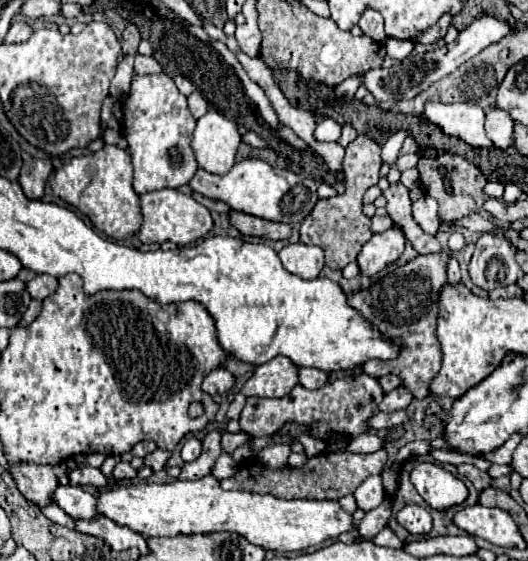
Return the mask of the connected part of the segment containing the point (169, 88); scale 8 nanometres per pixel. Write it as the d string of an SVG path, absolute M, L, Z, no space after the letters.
M132 75L130 93L124 99L124 137L134 165L134 191L138 195L156 189L180 189L194 177L198 163L190 147L196 119L192 117L186 95L178 91L174 81L166 75Z

